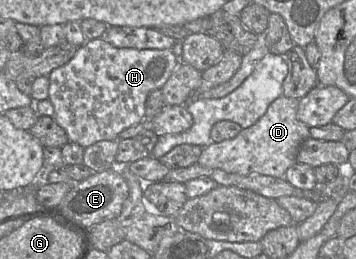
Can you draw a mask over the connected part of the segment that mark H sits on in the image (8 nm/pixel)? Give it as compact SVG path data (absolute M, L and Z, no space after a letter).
M105 38L86 41L69 62L48 75L48 99L54 106L54 118L65 130L69 142L77 143L83 148L99 141L116 140L124 129L143 122L149 93L162 89L180 61L172 49L118 48Z

